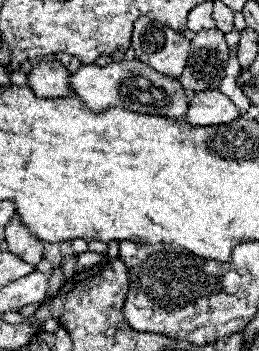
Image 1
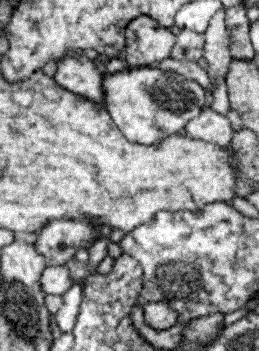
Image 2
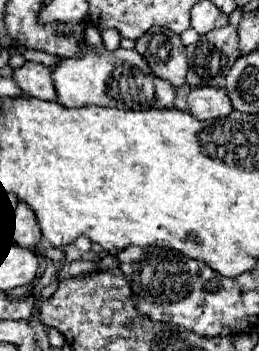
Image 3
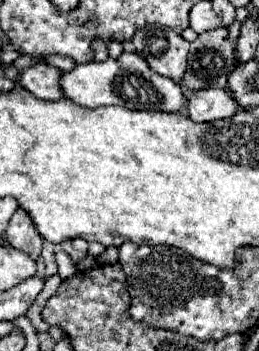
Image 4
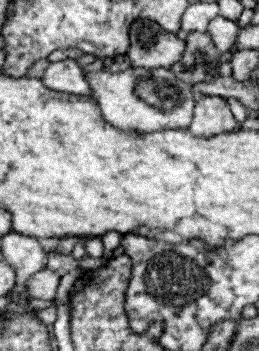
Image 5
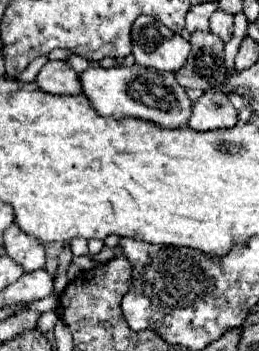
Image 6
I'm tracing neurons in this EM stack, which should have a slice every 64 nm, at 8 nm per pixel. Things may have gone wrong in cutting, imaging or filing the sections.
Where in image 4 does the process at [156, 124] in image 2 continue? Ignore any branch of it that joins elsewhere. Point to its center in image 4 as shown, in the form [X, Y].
[130, 82]

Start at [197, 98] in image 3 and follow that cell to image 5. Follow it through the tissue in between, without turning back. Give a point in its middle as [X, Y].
[213, 115]

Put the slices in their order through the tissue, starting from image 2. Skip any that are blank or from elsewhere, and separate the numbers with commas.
2, 5, 6, 1, 4, 3

